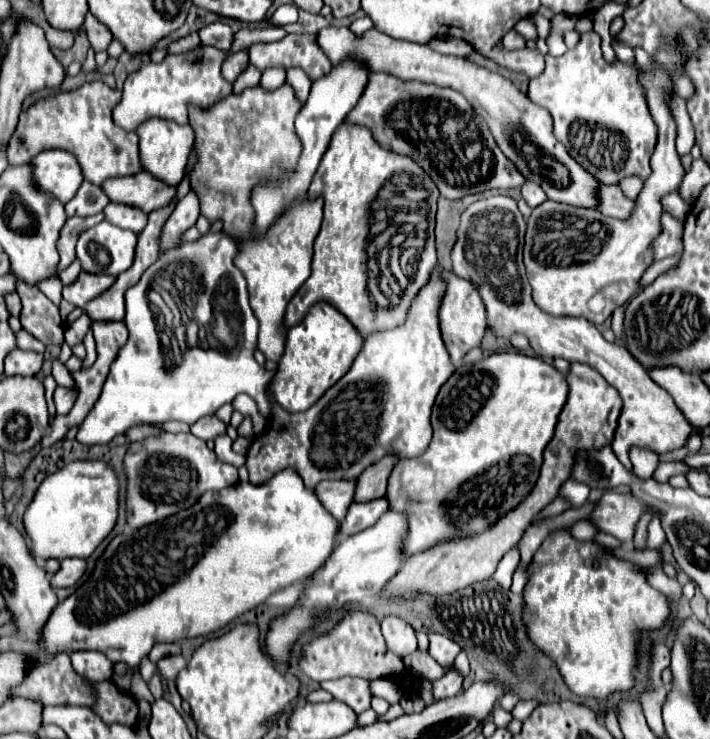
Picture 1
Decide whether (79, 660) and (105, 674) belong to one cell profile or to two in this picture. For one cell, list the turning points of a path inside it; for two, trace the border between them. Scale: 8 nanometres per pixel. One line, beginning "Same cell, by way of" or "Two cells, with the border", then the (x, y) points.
Same cell, by way of (83, 655), (103, 663)

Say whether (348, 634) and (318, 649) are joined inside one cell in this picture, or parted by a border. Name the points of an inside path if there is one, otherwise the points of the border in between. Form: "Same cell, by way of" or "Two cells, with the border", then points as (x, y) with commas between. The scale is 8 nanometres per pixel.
Same cell, by way of (333, 639)

